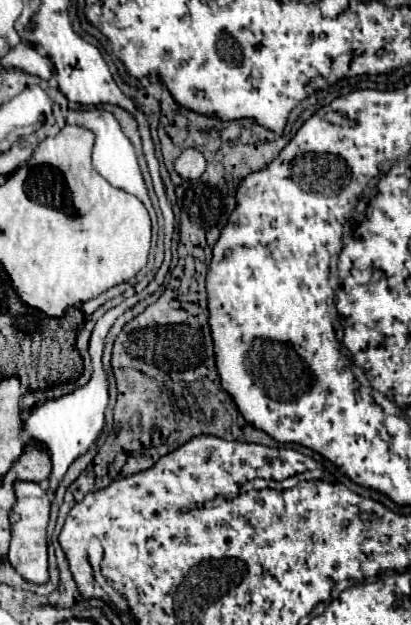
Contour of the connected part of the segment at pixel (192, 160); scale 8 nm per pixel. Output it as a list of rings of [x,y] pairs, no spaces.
[[[187,148],[175,162],[175,172],[185,180],[197,180],[205,172],[205,158],[197,148]]]

